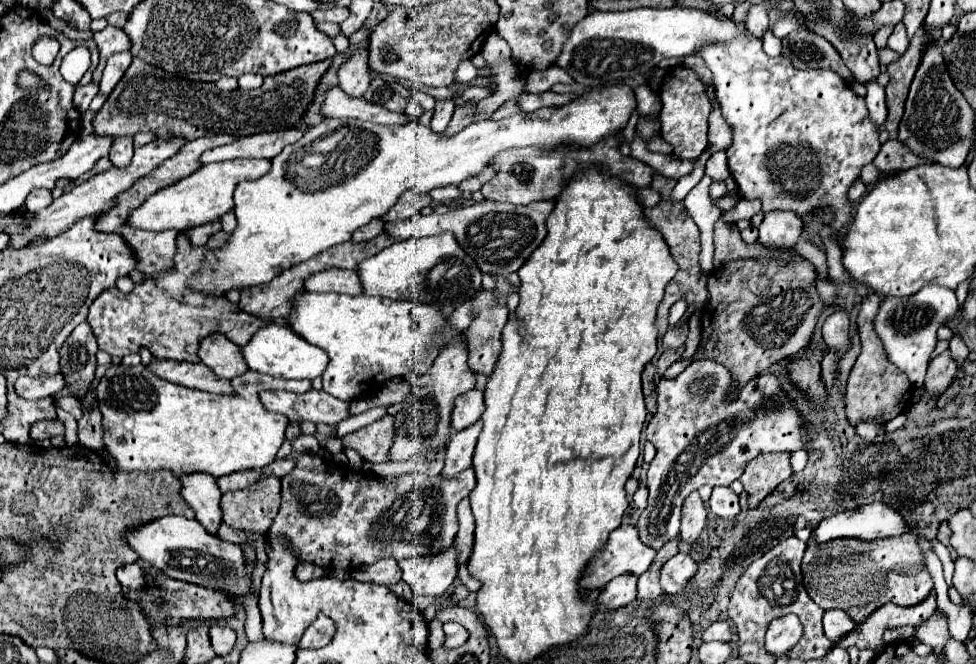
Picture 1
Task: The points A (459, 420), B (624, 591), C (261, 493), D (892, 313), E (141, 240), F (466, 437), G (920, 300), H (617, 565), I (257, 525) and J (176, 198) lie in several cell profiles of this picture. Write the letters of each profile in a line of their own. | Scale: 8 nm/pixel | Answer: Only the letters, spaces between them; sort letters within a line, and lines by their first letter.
A
B
C I
D G
E
F
H
J

